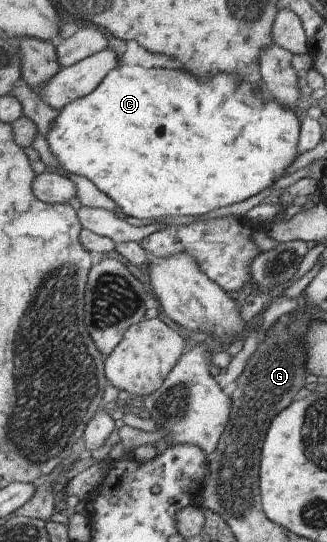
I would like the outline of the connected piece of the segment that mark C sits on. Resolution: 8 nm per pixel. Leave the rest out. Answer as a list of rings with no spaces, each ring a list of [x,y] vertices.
[[[123,65],[120,66],[118,69],[115,69],[104,81],[101,83],[101,86],[90,95],[83,97],[82,99],[73,101],[70,105],[67,105],[60,113],[60,117],[53,122],[53,126],[48,134],[48,143],[49,148],[52,153],[57,157],[57,160],[62,164],[62,167],[69,172],[70,175],[76,174],[85,178],[88,178],[90,181],[93,181],[95,185],[101,189],[104,193],[107,193],[112,199],[117,201],[117,204],[122,208],[122,210],[127,214],[127,217],[130,217],[132,220],[140,220],[140,221],[149,221],[151,219],[159,220],[160,218],[165,217],[197,217],[198,215],[205,215],[206,213],[212,213],[216,210],[219,210],[221,207],[227,207],[236,203],[240,203],[243,201],[247,201],[247,199],[251,199],[251,197],[255,197],[259,195],[262,191],[265,191],[268,187],[271,187],[273,183],[279,180],[283,173],[287,171],[287,167],[291,167],[295,161],[297,161],[297,157],[300,156],[299,151],[297,151],[297,147],[299,147],[299,137],[301,137],[301,127],[302,122],[299,119],[299,115],[293,112],[290,108],[286,107],[286,104],[283,104],[281,100],[278,99],[277,96],[273,96],[270,91],[266,89],[263,93],[266,95],[265,98],[259,96],[259,107],[255,109],[255,103],[251,105],[251,103],[247,103],[247,97],[243,97],[243,95],[249,95],[251,93],[251,89],[239,89],[239,79],[235,79],[235,77],[231,77],[231,75],[219,75],[217,79],[213,79],[213,81],[209,81],[209,83],[201,83],[195,75],[187,75],[185,71],[179,71],[179,69],[145,69],[145,67],[139,67],[133,65]]]

